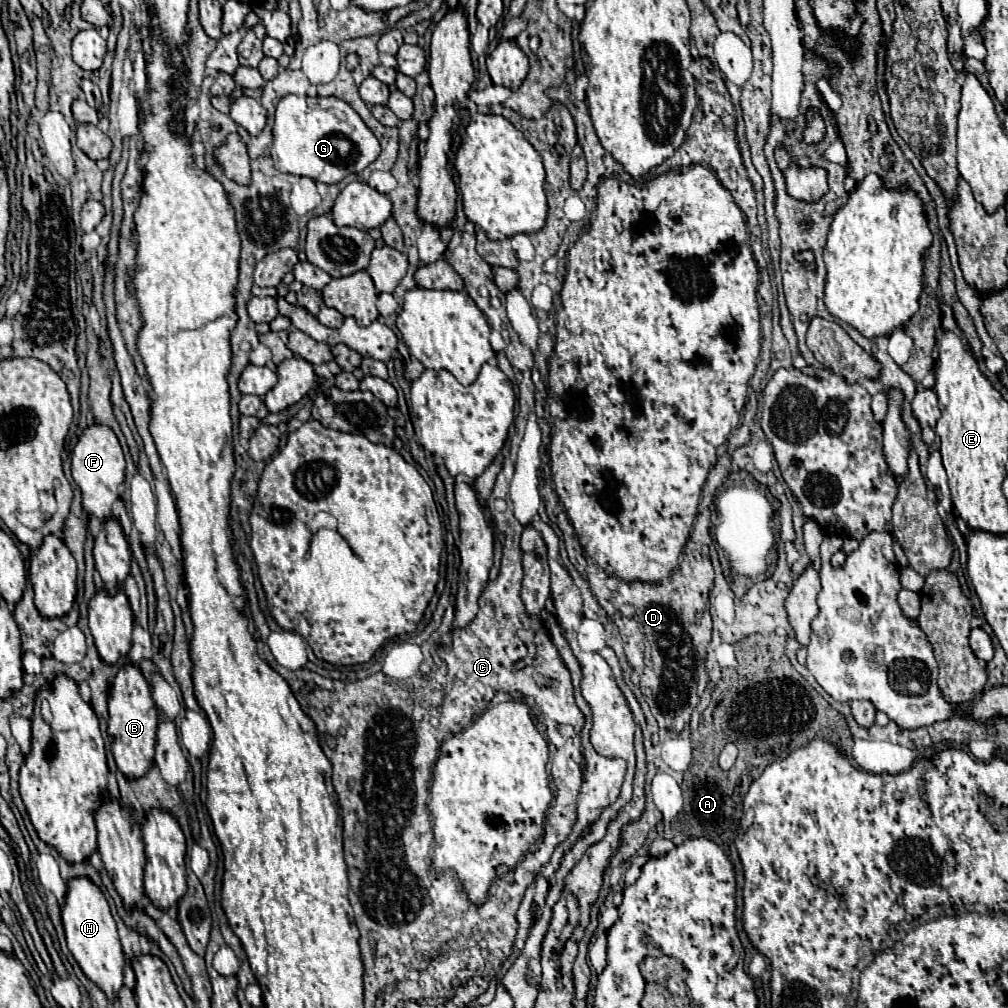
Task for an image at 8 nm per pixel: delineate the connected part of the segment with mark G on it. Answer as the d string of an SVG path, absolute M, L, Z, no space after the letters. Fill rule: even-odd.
M285 96L277 104L273 124L273 156L277 170L307 176L323 184L337 184L345 176L361 172L377 160L379 140L365 126L361 116L337 96Z

